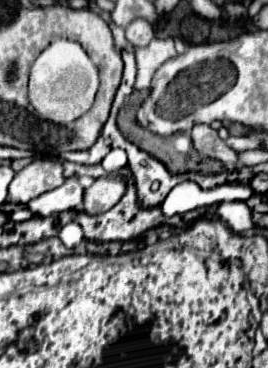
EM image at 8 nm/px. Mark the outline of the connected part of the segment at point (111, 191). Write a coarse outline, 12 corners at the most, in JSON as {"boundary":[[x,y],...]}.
{"boundary":[[104,176],[84,190],[84,212],[102,214],[124,194],[120,176]]}

